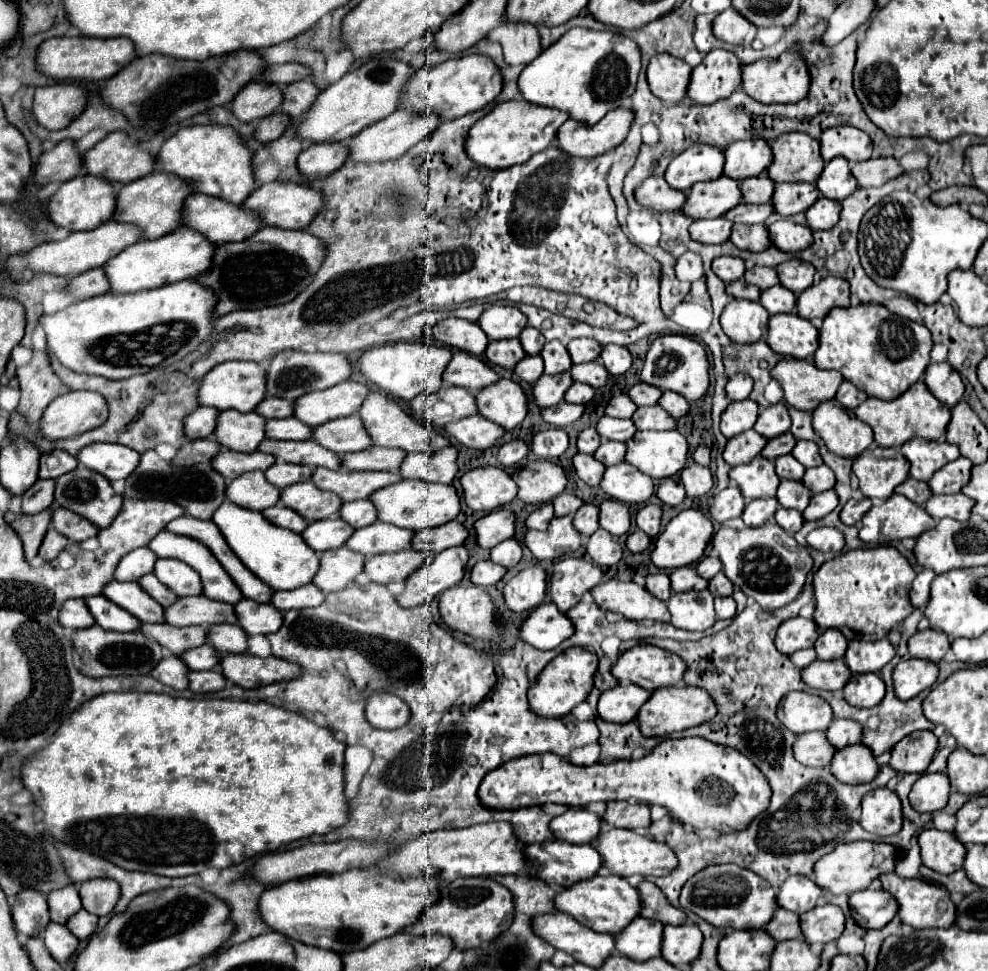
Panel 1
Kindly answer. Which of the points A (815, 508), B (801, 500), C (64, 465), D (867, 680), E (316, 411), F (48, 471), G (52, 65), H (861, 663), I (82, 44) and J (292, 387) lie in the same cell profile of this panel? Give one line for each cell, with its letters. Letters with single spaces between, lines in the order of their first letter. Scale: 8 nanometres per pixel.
A
B
C F
D
E
G I
H
J

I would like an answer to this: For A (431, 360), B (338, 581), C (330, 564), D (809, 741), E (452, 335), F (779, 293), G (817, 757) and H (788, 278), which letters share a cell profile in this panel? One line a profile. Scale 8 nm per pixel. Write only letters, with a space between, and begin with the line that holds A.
A
B C
D G
E
F
H

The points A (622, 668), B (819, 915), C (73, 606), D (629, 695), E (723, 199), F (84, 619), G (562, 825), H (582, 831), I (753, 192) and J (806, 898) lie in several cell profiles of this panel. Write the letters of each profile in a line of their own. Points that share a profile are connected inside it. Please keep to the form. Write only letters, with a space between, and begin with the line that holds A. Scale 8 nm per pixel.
A
B
C F
D
E
G H
I
J

